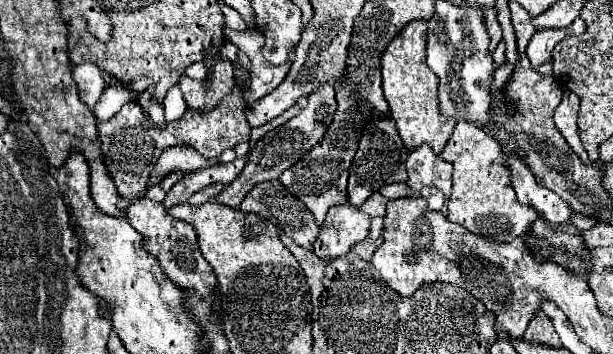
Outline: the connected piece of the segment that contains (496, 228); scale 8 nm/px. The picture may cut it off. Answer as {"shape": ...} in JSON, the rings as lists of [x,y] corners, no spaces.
{"shape":[[[457,121],[441,157],[453,163],[453,191],[447,203],[449,221],[463,225],[475,235],[501,243],[509,243],[531,229],[539,213],[535,209],[529,209],[529,205],[521,205],[517,201],[515,189],[511,185],[511,175],[503,165],[501,145],[492,135],[473,123]]]}

